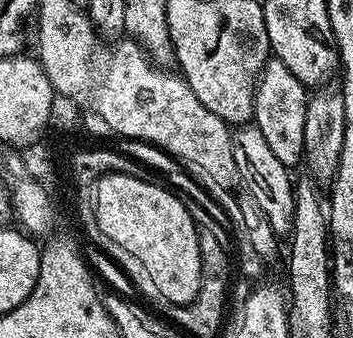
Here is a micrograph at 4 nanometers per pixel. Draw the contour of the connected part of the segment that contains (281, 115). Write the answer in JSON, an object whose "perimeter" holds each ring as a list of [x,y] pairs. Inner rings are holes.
{"perimeter":[[[273,57],[266,60],[262,74],[258,76],[258,85],[254,89],[253,126],[264,133],[264,141],[268,141],[273,155],[288,169],[294,169],[297,163],[303,162],[304,149],[304,113],[308,88],[301,83],[284,66],[279,59]]]}

